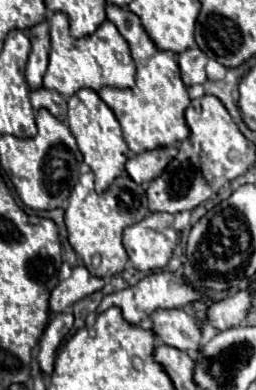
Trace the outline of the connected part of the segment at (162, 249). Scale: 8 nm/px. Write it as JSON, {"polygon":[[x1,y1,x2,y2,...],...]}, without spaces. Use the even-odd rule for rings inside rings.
{"polygon":[[151,213,123,233,123,245,139,271,163,269,173,255,177,239,171,213]]}

